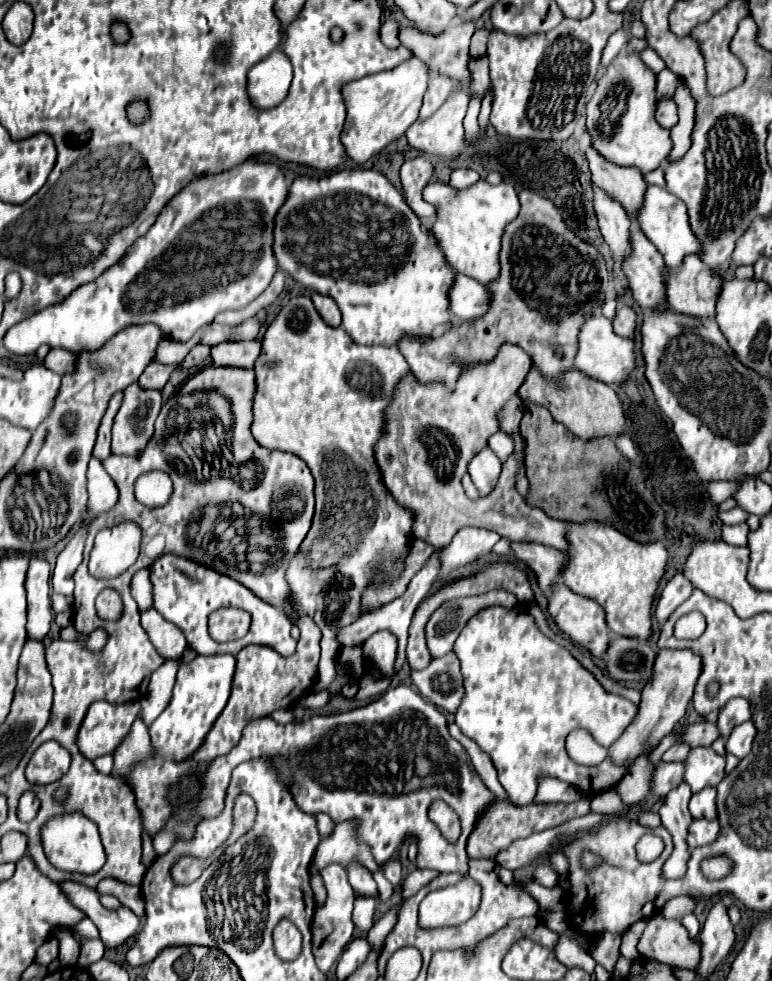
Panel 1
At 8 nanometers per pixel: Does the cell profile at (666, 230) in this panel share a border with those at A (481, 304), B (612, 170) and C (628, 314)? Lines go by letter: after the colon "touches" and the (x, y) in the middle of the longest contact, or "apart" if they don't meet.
A: apart
B: touches (642, 204)
C: apart

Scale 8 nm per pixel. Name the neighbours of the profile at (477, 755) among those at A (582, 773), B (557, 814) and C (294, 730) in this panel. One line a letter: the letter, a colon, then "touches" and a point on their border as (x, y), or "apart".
A: touches (486, 756)
B: touches (504, 799)
C: touches (471, 762)

